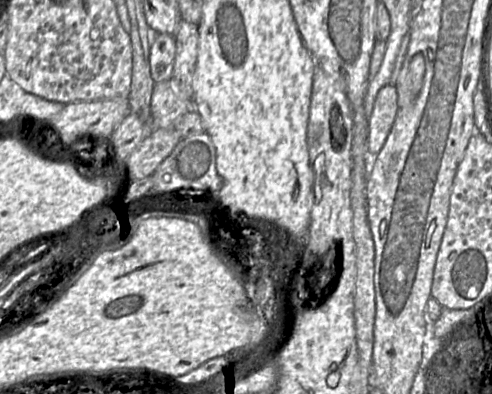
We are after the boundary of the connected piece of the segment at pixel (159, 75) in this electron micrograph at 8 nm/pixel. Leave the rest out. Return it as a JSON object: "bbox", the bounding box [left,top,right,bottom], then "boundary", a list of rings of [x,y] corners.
{"bbox":[150,34,176,83],"boundary":[[[155,34],[150,46],[150,69],[155,83],[164,82],[172,78],[176,42],[173,35]]]}

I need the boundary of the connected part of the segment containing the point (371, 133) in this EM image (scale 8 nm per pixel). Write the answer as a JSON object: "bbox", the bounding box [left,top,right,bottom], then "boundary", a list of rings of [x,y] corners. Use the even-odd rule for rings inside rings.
{"bbox":[368,84,398,155],"boundary":[[[394,84],[384,86],[377,94],[368,119],[368,150],[378,155],[393,126],[398,111],[398,93]]]}

